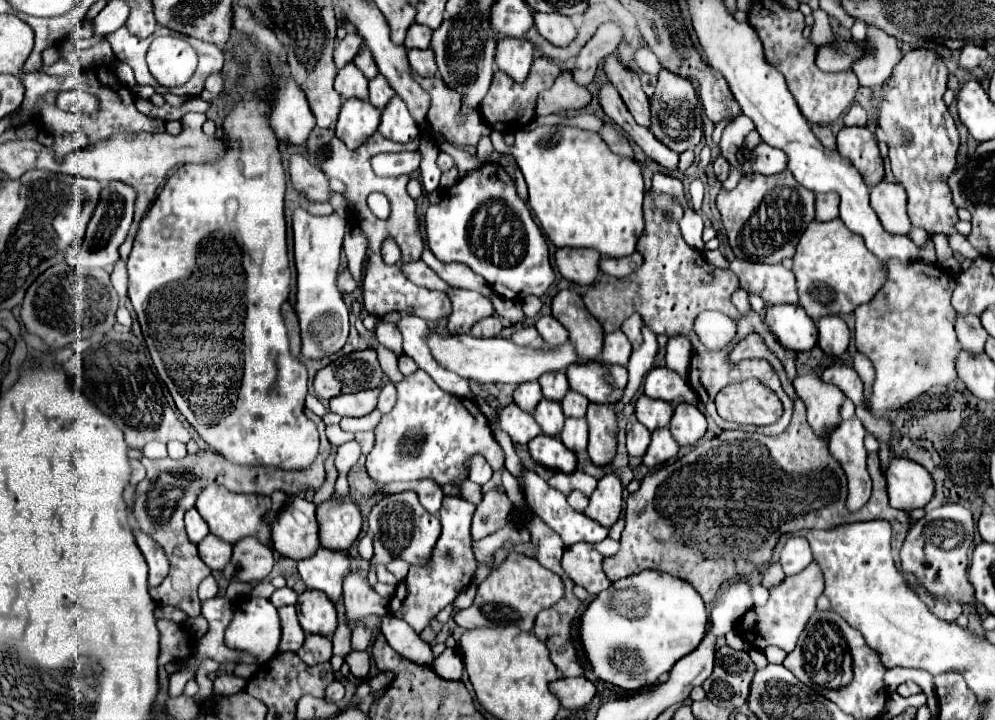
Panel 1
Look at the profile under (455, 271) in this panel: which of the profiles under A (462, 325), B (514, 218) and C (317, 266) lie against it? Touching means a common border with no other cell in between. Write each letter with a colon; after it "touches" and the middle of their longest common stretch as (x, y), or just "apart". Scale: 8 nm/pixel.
A: touches (470, 289)
B: touches (463, 264)
C: apart

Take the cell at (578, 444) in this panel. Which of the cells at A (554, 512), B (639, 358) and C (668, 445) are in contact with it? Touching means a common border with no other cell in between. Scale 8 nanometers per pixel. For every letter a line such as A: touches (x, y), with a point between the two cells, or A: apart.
A: apart
B: apart
C: apart

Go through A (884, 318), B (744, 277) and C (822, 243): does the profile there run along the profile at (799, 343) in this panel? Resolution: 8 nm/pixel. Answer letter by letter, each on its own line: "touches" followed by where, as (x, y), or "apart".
A: apart
B: touches (783, 302)
C: touches (807, 313)

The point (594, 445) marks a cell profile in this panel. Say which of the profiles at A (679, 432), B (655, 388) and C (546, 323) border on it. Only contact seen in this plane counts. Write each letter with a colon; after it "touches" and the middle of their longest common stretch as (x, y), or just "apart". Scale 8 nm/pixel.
A: apart
B: apart
C: apart

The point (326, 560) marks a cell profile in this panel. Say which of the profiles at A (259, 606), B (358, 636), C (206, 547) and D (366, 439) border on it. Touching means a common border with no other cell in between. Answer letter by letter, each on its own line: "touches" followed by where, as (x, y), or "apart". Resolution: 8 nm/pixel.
A: apart
B: apart
C: apart
D: apart

